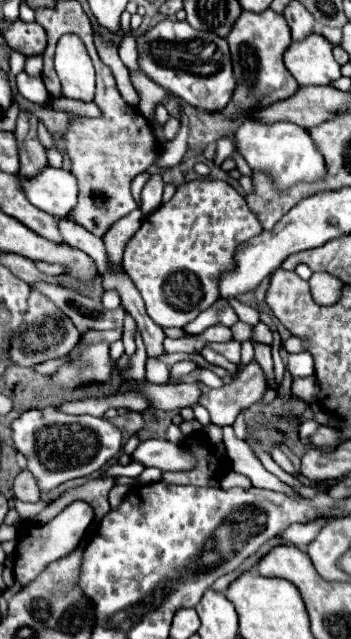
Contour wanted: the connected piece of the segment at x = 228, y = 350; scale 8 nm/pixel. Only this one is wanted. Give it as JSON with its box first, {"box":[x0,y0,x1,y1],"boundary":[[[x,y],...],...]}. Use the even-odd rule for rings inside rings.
{"box":[209,342,241,366],"boundary":[[[225,342],[225,344],[209,344],[215,352],[223,354],[225,358],[233,360],[233,364],[237,366],[241,363],[241,350],[239,350],[239,344],[237,342]]]}

